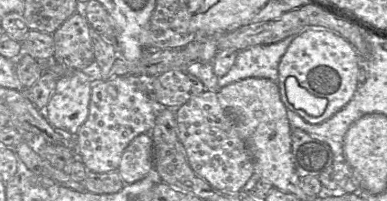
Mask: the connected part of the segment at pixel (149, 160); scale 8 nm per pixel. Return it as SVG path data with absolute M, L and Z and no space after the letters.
M148 133L134 138L125 149L118 168L126 185L144 179L153 169L153 140Z

